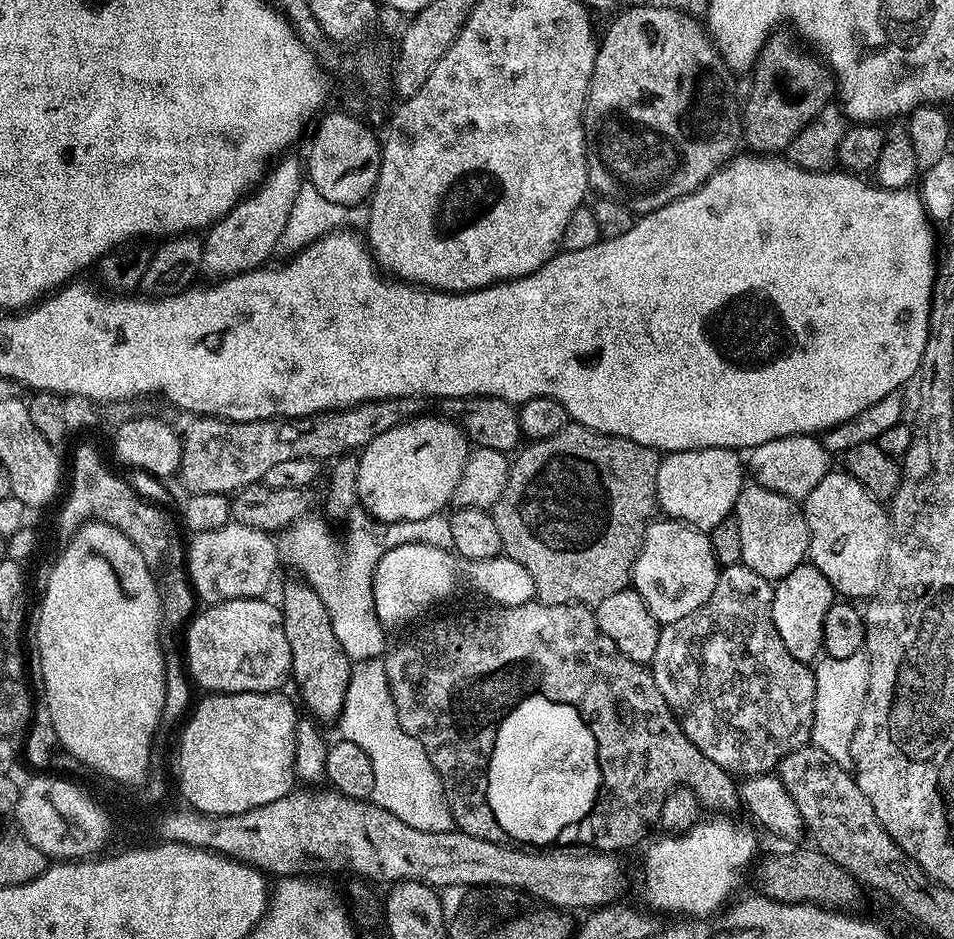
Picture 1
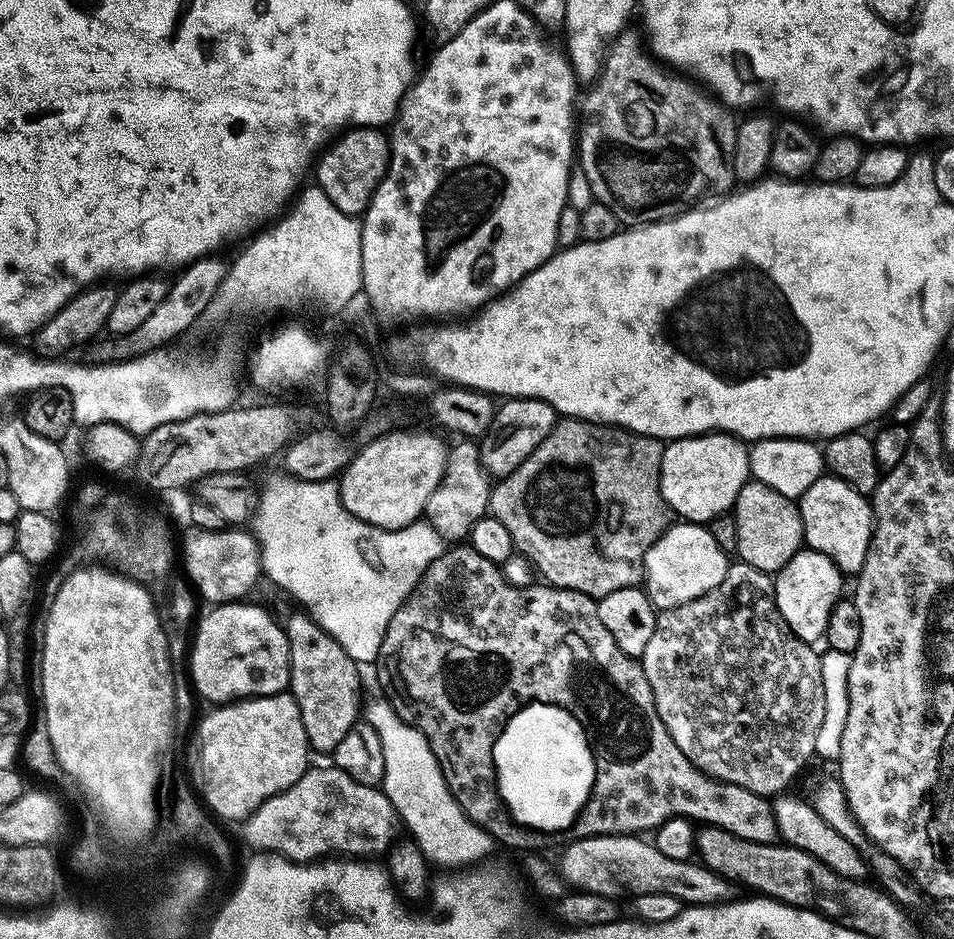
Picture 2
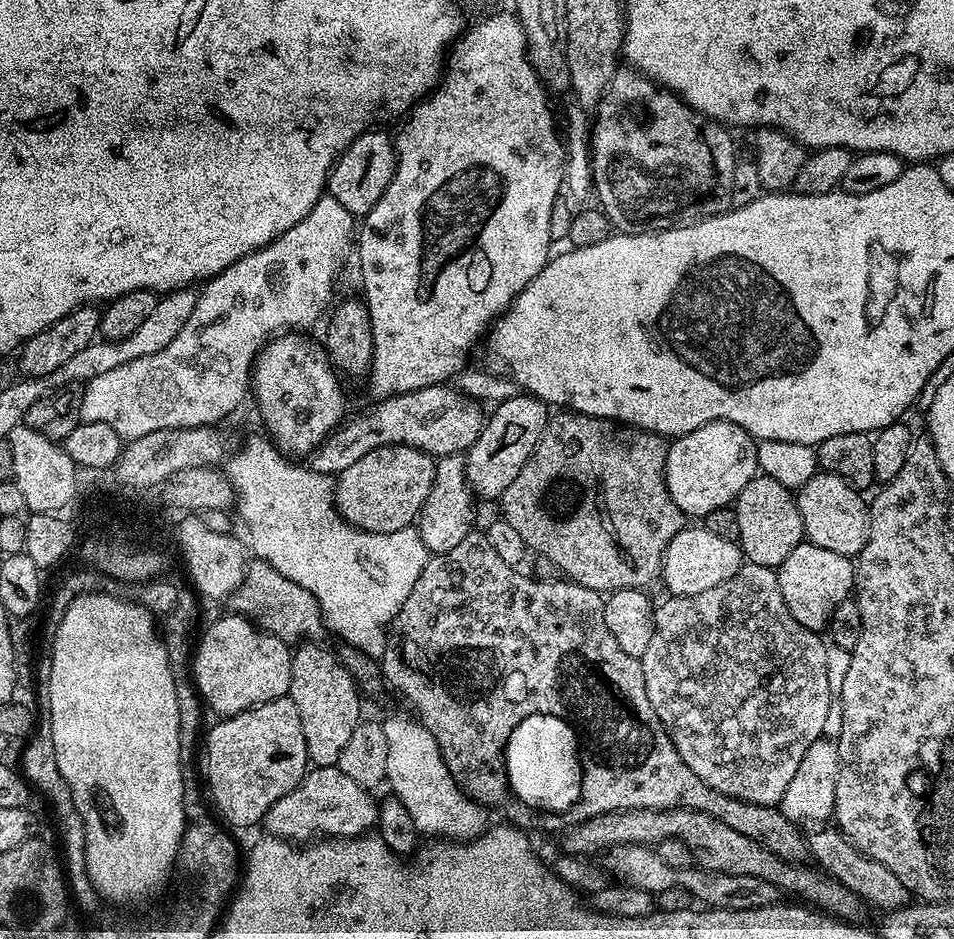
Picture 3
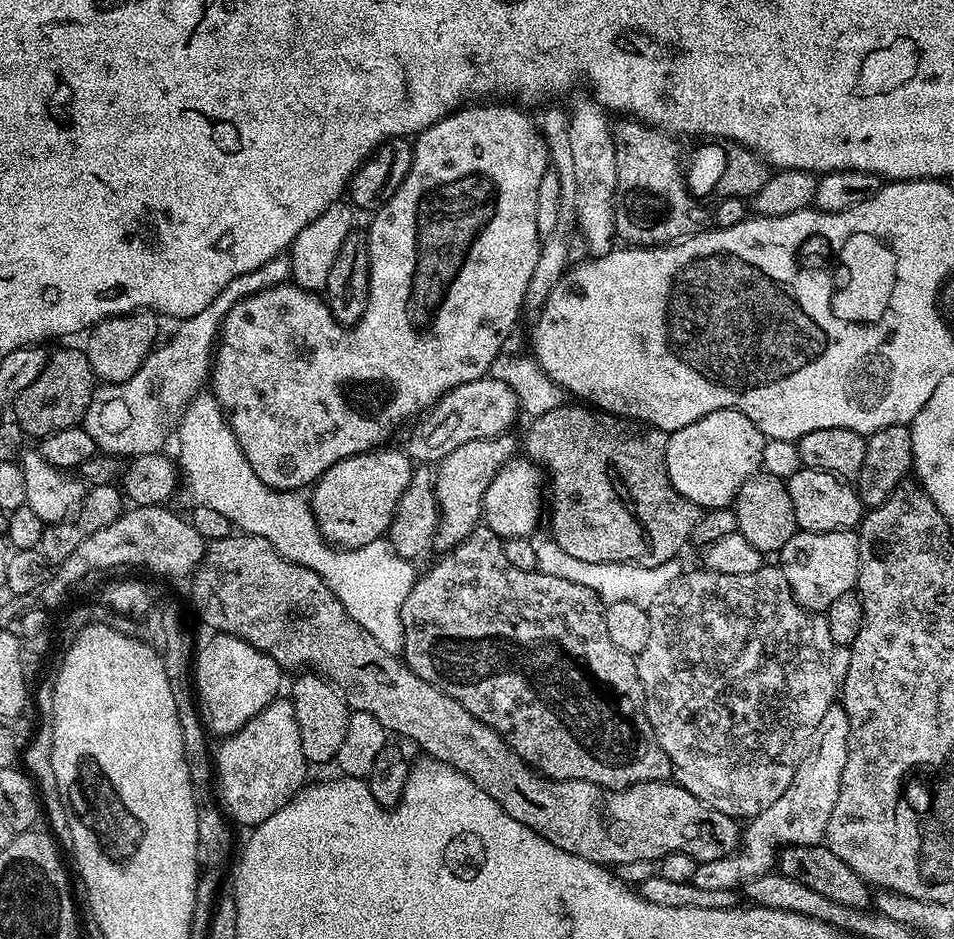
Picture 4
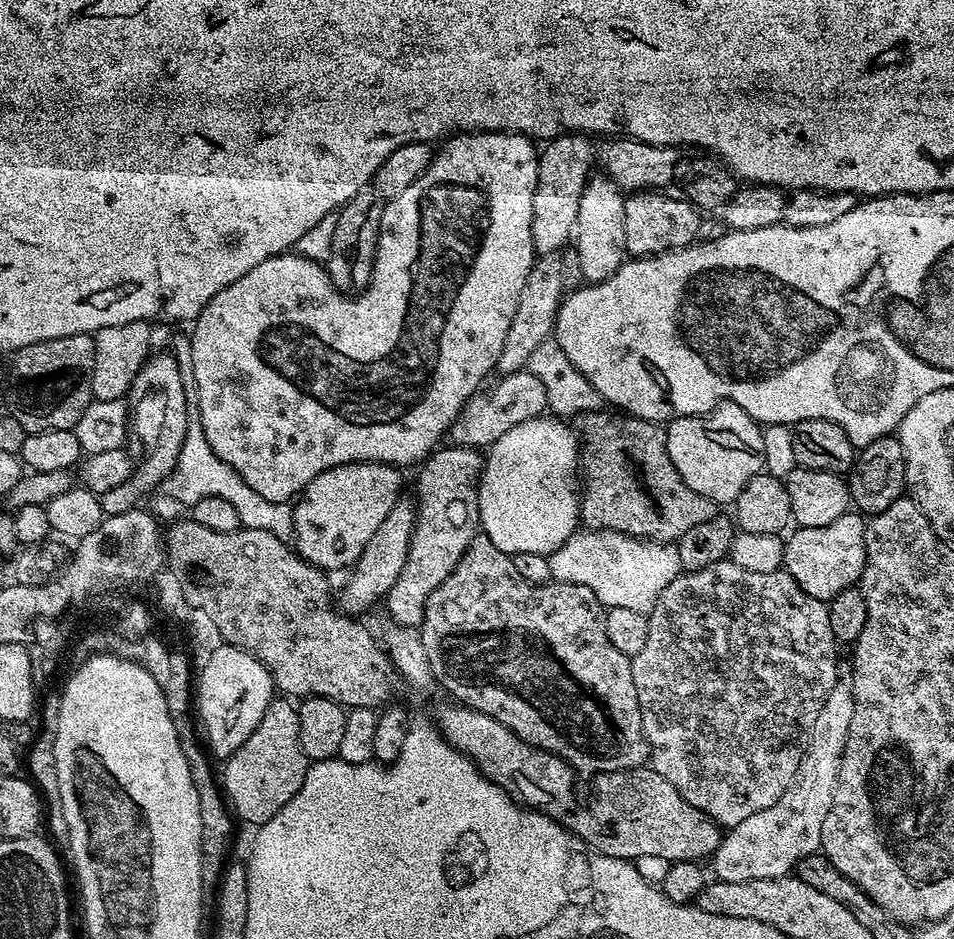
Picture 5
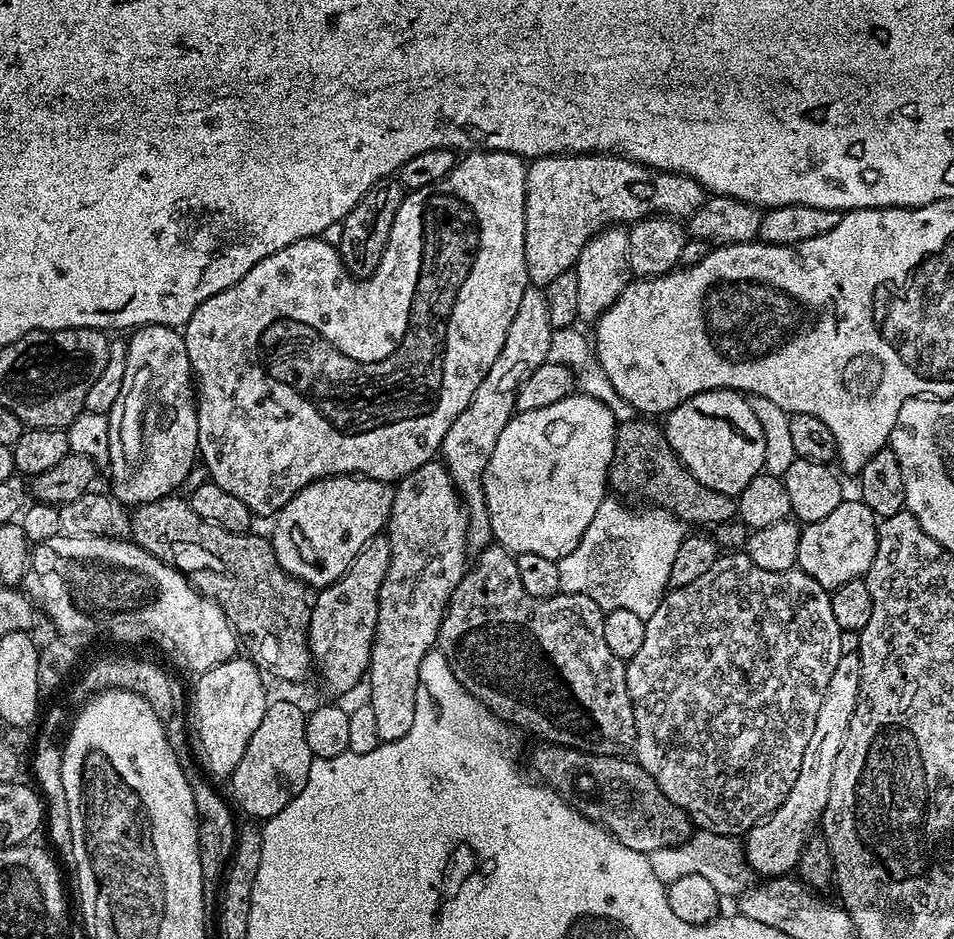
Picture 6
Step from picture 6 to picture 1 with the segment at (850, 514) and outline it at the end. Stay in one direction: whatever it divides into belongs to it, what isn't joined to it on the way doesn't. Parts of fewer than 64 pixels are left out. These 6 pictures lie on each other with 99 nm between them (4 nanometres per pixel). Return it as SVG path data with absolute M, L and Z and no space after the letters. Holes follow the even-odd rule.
M810 562L799 564L790 574L775 581L772 590L772 621L790 654L805 662L812 662L822 652L822 622L826 610L834 602L830 582Z

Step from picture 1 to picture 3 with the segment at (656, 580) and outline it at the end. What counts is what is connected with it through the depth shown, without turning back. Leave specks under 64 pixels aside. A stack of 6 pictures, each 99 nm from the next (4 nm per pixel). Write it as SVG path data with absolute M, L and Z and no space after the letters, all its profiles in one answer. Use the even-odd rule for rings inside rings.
M686 526L672 539L670 546L666 546L662 581L673 596L693 596L710 590L710 586L718 586L718 582L726 582L726 578L734 578L744 563L737 541L718 538L718 534L710 534L710 530L702 526Z

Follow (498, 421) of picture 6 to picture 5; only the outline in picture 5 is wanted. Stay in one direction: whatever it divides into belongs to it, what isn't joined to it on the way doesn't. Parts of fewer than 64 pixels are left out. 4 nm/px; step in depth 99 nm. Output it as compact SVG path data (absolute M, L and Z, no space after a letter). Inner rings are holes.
M552 254L541 255L533 263L530 274L526 274L526 283L518 297L518 310L514 310L514 322L510 322L510 331L506 333L506 342L502 342L502 354L496 363L496 368L501 373L521 371L527 365L530 354L553 335L560 301L566 295L562 286L562 263L556 259Z

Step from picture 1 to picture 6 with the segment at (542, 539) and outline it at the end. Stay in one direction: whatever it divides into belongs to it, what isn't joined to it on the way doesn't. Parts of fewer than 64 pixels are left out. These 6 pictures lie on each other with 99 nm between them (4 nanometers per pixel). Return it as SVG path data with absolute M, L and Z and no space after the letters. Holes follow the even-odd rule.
M637 418L617 423L616 449L612 465L609 466L608 488L620 498L645 496L648 499L645 501L665 508L689 525L723 526L729 523L737 515L736 500L698 482L698 478L694 478L694 474L690 474L690 470L686 470L686 466L674 454L663 427L648 420L651 419Z

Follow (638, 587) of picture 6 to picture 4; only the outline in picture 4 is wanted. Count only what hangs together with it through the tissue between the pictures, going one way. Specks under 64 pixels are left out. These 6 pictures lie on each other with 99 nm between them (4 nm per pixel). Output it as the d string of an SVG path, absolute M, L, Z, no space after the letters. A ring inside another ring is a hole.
M551 538L536 540L536 571L550 574L554 578L566 578L566 582L578 582L578 586L586 586L599 596L601 601L634 602L638 606L647 608L655 602L658 594L662 594L675 580L682 575L679 559L666 562L662 566L643 568L637 564L619 564L618 562L584 562L582 558L574 558L566 554L562 546L558 546Z

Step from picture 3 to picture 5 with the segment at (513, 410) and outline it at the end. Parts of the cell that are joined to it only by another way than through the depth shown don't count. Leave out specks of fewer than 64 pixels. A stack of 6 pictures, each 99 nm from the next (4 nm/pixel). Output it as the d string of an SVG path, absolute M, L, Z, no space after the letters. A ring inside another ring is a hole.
M471 446L437 447L436 451L419 465L416 476L416 525L406 554L406 566L386 597L388 612L400 626L418 626L424 621L426 602L430 594L458 566L470 542L481 531L477 477L484 467L485 457Z

